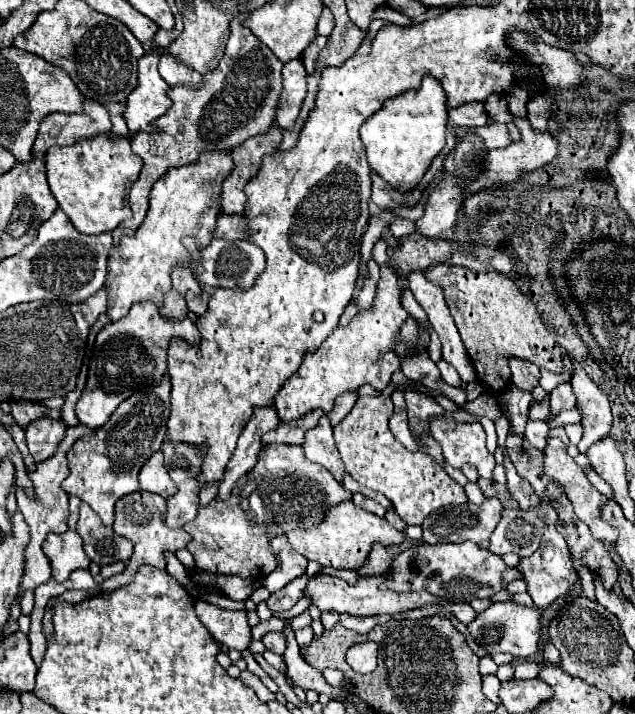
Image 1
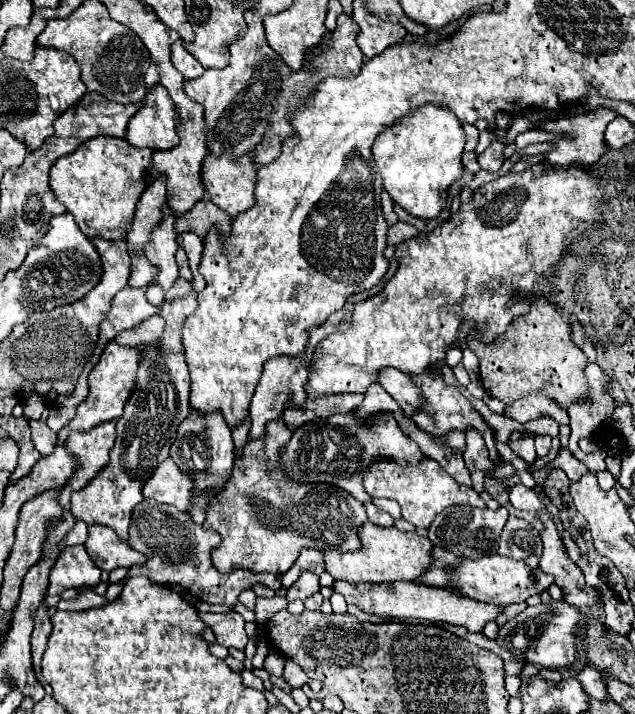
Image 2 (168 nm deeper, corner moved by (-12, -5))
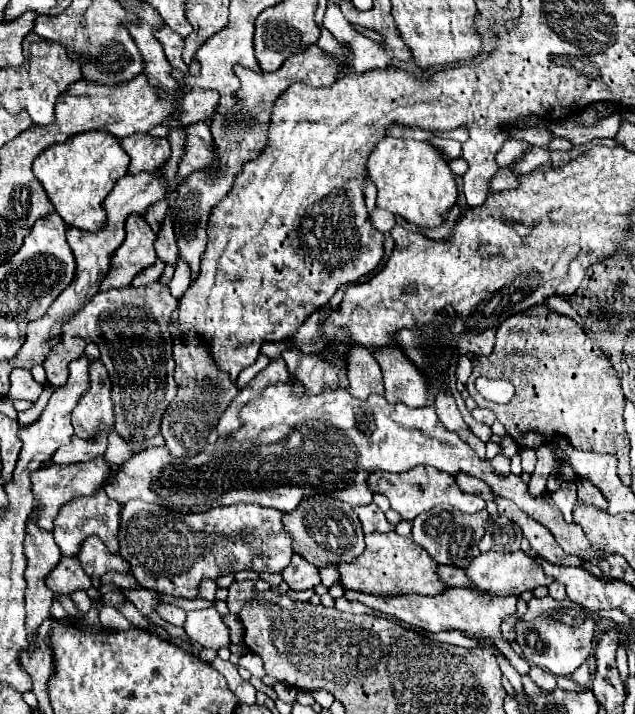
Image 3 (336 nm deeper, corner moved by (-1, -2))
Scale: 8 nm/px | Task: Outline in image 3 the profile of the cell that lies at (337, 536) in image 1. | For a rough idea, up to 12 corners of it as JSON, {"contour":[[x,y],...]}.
{"contour":[[397,532],[365,534],[341,584],[379,596],[437,596],[433,558]]}

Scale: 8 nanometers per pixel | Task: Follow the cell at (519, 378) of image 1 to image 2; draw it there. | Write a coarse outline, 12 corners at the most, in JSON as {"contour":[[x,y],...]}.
{"contour":[[544,393],[504,407],[504,417],[528,423],[552,417],[570,425],[570,417]]}

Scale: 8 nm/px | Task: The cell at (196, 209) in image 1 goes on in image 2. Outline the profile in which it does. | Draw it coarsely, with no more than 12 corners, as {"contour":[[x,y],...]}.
{"contour":[[164,205],[164,219],[144,247],[160,267],[156,283],[168,291],[178,279],[174,253],[180,247],[174,233],[176,213]]}

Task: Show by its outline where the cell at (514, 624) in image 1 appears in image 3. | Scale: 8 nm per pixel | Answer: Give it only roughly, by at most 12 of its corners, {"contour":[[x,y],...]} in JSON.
{"contour":[[531,598],[515,642],[529,664],[571,676],[593,650],[593,612]]}

